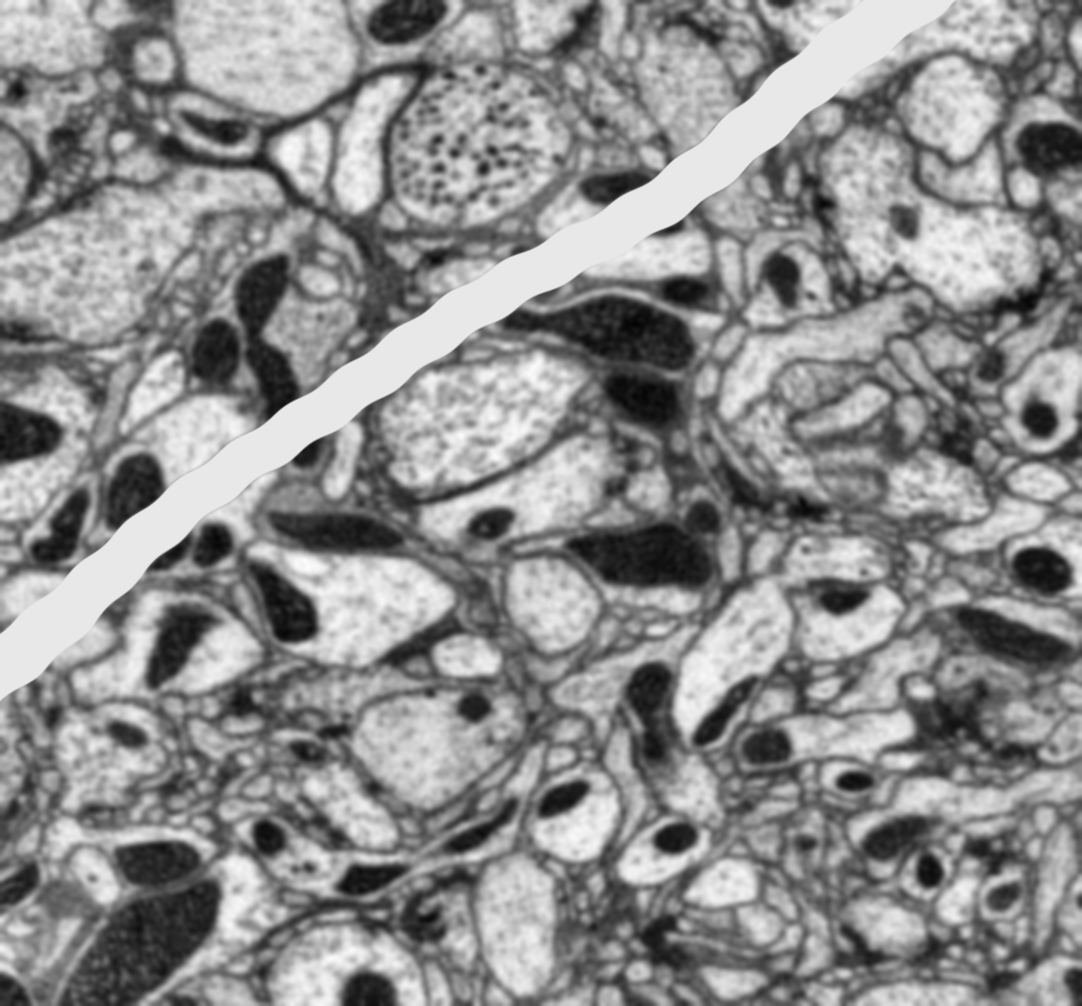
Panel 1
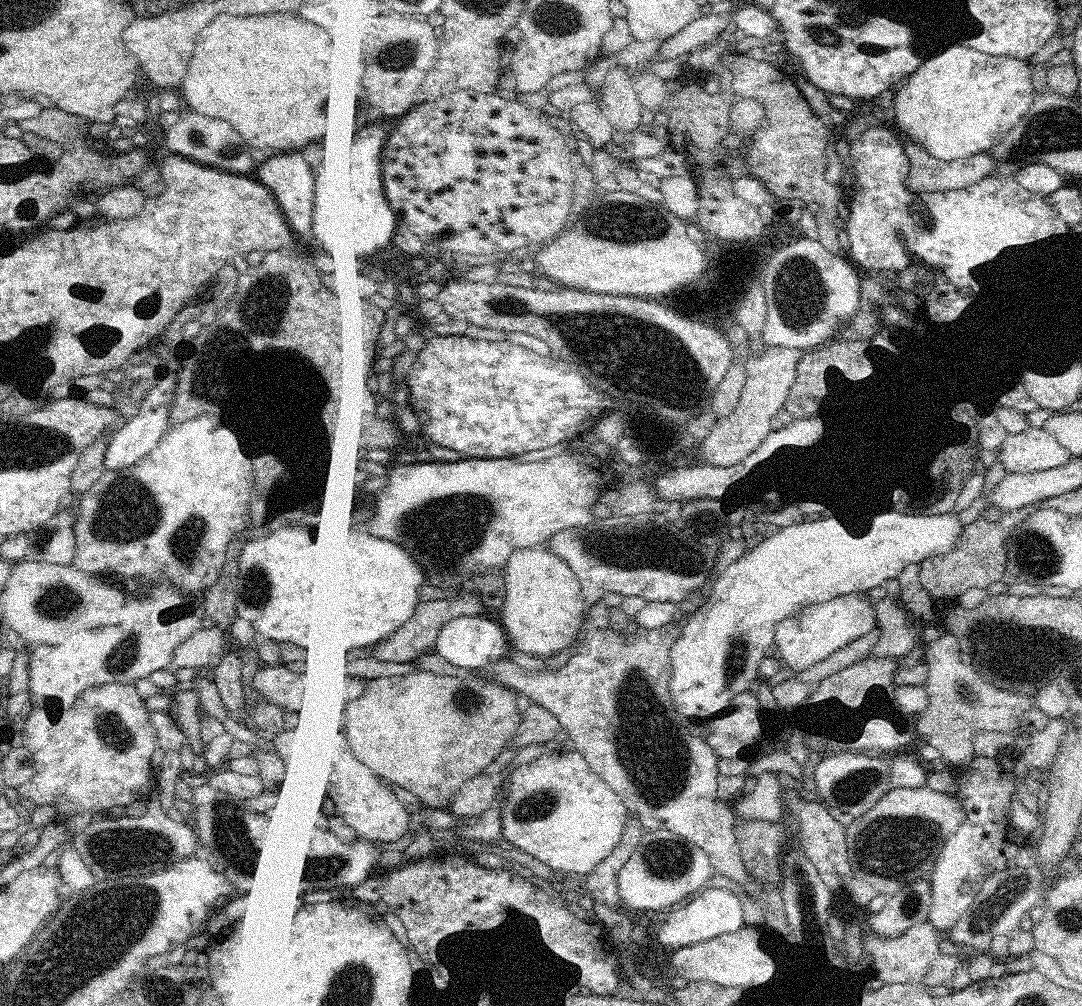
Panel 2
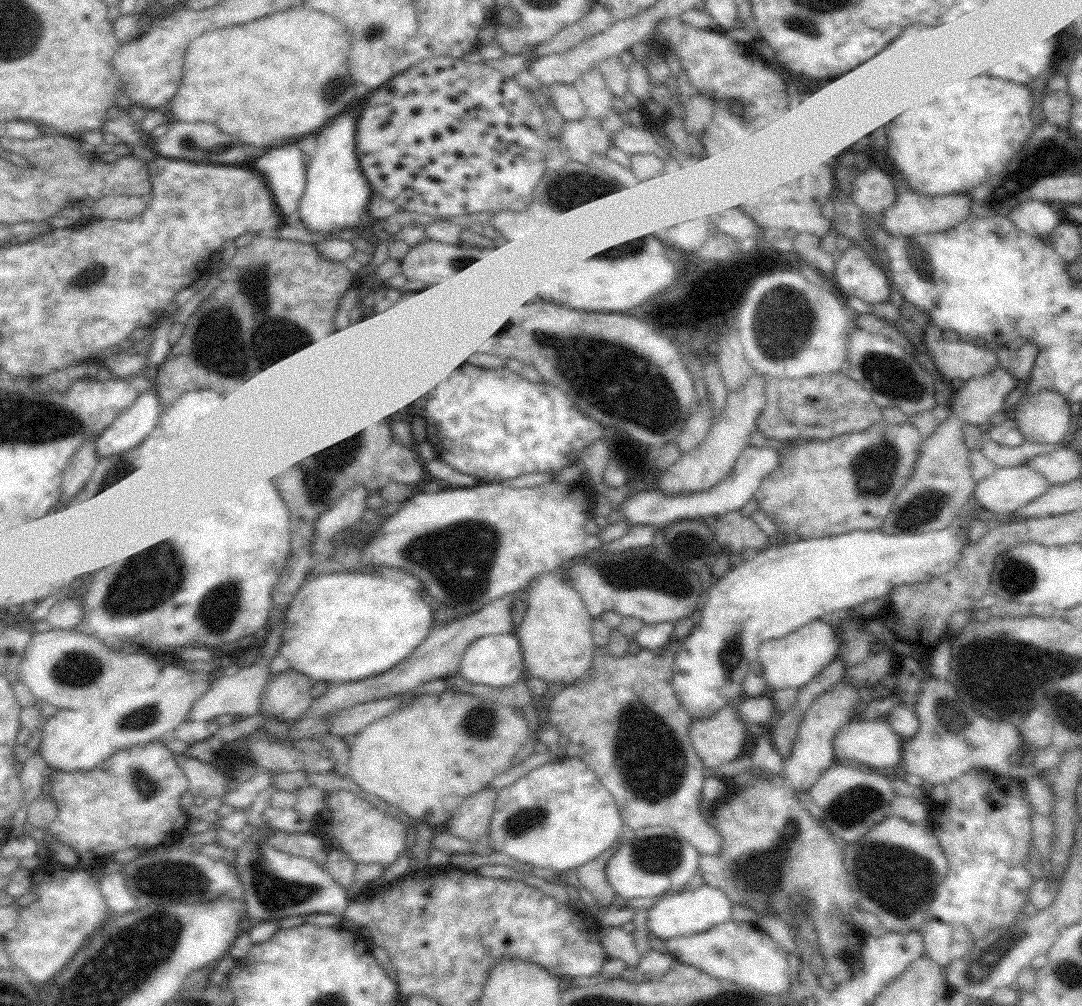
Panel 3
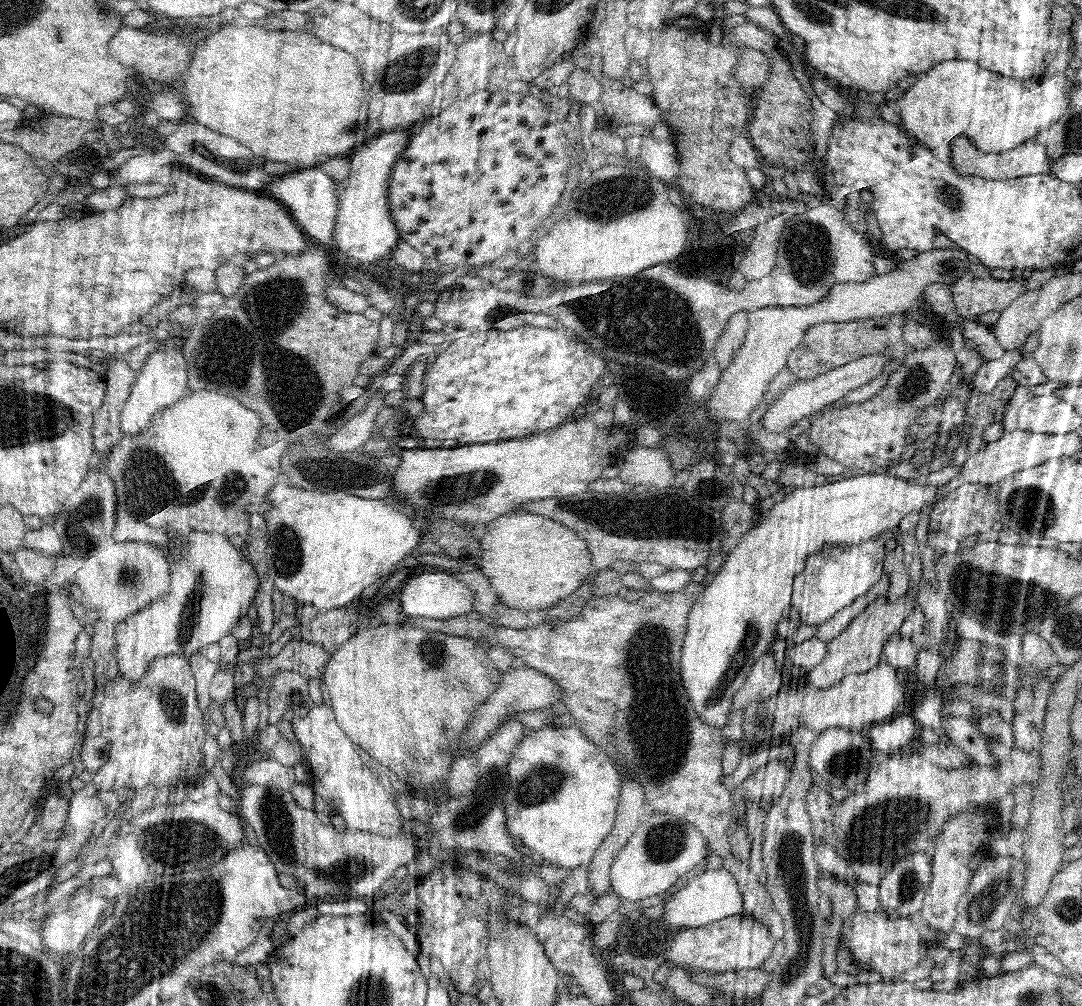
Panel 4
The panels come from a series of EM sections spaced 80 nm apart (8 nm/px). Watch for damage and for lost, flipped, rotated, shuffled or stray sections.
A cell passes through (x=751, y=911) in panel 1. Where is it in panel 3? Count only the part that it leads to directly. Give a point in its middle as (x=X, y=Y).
(x=747, y=954)

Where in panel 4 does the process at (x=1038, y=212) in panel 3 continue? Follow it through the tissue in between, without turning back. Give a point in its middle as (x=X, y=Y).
(x=1075, y=167)

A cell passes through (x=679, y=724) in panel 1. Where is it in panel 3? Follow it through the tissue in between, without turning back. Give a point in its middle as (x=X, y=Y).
(x=785, y=587)

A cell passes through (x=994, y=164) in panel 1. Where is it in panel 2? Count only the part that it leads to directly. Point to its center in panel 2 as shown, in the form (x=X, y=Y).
(x=928, y=173)

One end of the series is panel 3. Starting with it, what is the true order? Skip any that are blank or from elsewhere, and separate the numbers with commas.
3, 2, 4, 1

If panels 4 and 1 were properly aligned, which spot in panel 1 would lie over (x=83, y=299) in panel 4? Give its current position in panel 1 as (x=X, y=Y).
(x=87, y=309)

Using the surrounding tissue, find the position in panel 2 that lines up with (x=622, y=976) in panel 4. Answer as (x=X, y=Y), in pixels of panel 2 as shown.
(x=632, y=976)

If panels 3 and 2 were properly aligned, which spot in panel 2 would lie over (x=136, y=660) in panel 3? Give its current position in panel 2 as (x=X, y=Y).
(x=114, y=601)

